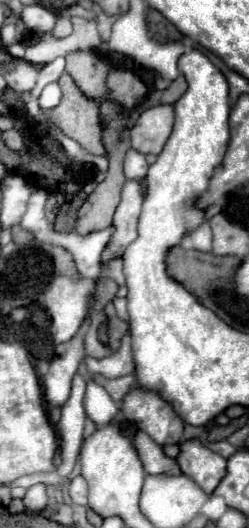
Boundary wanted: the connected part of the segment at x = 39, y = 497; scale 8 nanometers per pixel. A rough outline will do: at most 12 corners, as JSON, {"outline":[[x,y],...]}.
{"outline":[[44,483],[26,491],[24,503],[28,511],[46,507]]}

